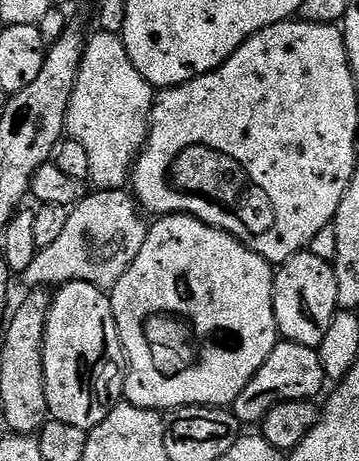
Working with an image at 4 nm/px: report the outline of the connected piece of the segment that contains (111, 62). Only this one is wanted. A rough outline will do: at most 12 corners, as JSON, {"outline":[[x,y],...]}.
{"outline":[[122,38],[87,40],[66,134],[89,179],[122,191],[156,92]]}

